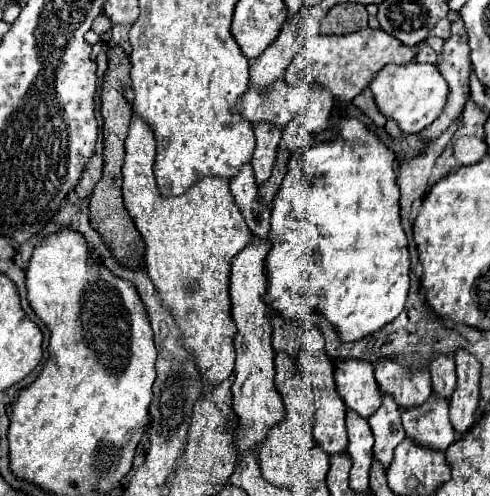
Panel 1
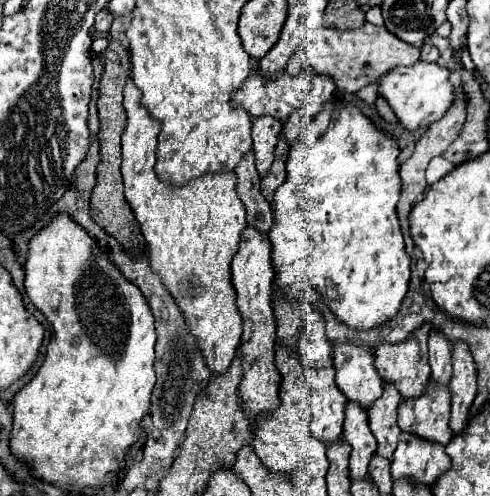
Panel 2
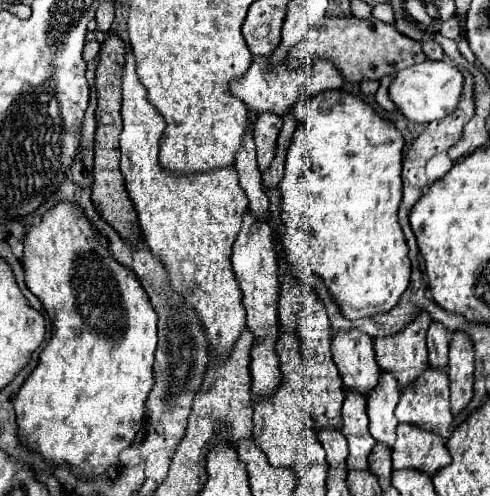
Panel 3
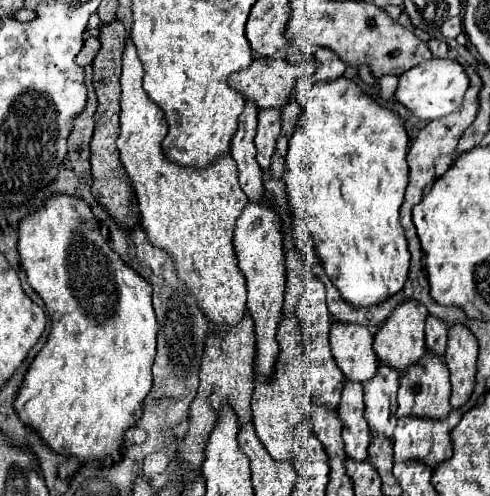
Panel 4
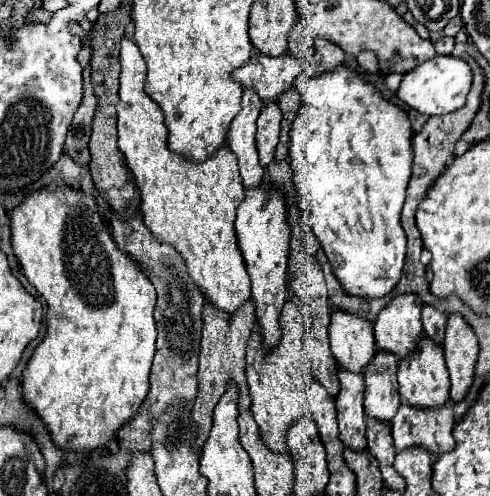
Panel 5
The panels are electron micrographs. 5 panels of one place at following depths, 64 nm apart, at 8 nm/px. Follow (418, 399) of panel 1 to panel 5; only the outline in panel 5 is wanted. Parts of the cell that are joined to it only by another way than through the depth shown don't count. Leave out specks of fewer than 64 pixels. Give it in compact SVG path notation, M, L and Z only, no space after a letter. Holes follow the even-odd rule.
M416 294L396 296L374 324L376 348L396 354L400 360L416 352L422 330L422 302Z

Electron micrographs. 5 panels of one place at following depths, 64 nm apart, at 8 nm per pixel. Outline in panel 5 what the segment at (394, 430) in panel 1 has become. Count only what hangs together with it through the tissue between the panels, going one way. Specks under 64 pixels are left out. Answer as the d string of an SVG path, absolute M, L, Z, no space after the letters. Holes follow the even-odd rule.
M378 352L372 364L366 370L364 382L364 410L368 418L390 424L396 408L400 406L398 398L398 358L390 352Z

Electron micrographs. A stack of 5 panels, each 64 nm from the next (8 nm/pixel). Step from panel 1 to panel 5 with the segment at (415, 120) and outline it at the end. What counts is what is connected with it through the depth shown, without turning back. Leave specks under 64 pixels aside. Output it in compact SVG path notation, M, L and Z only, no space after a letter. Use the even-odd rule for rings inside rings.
M434 56L432 60L426 60L424 64L404 74L396 96L410 108L418 110L420 114L444 116L464 106L470 86L472 86L472 70L464 60L454 56Z

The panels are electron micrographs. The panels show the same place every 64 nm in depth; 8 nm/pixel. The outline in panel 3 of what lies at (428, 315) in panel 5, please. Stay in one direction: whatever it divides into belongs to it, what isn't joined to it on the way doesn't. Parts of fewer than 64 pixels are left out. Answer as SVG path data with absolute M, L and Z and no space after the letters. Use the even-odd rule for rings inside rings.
M432 322L430 330L428 330L428 352L430 352L430 366L438 368L438 370L446 370L448 368L448 344L450 344L450 332L438 324Z

